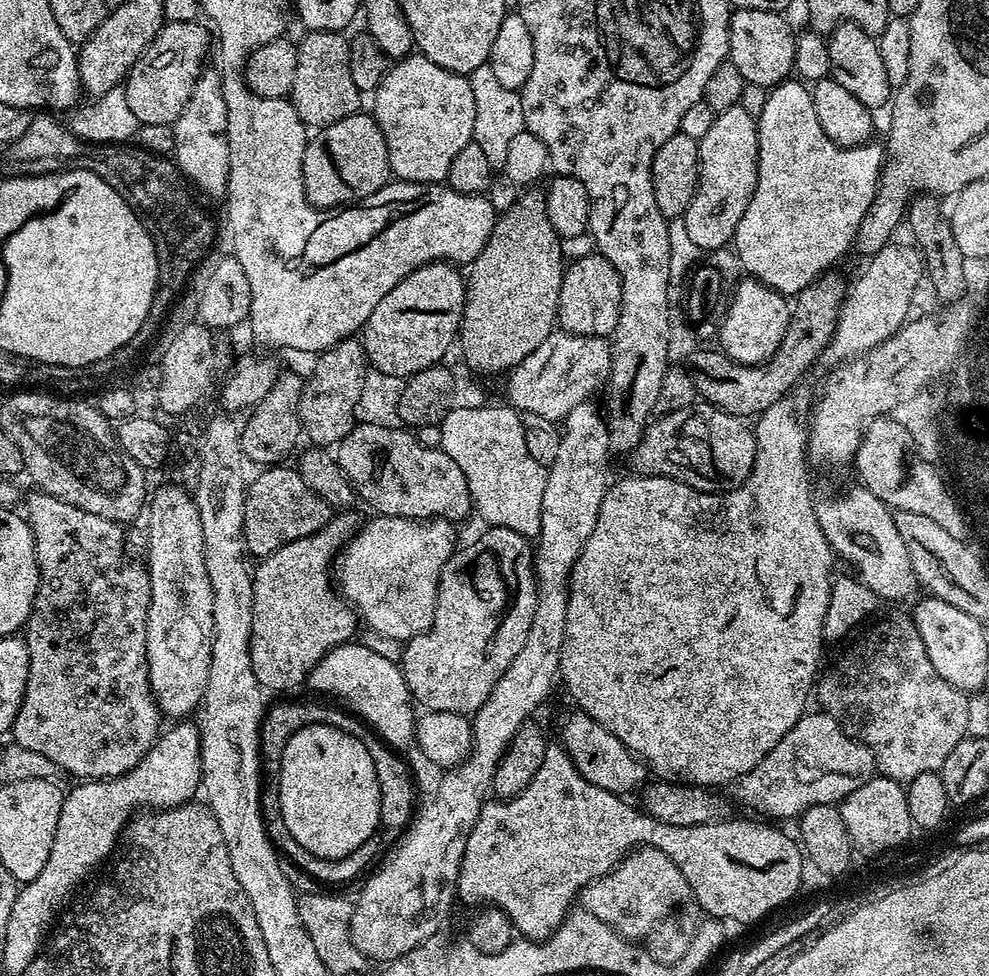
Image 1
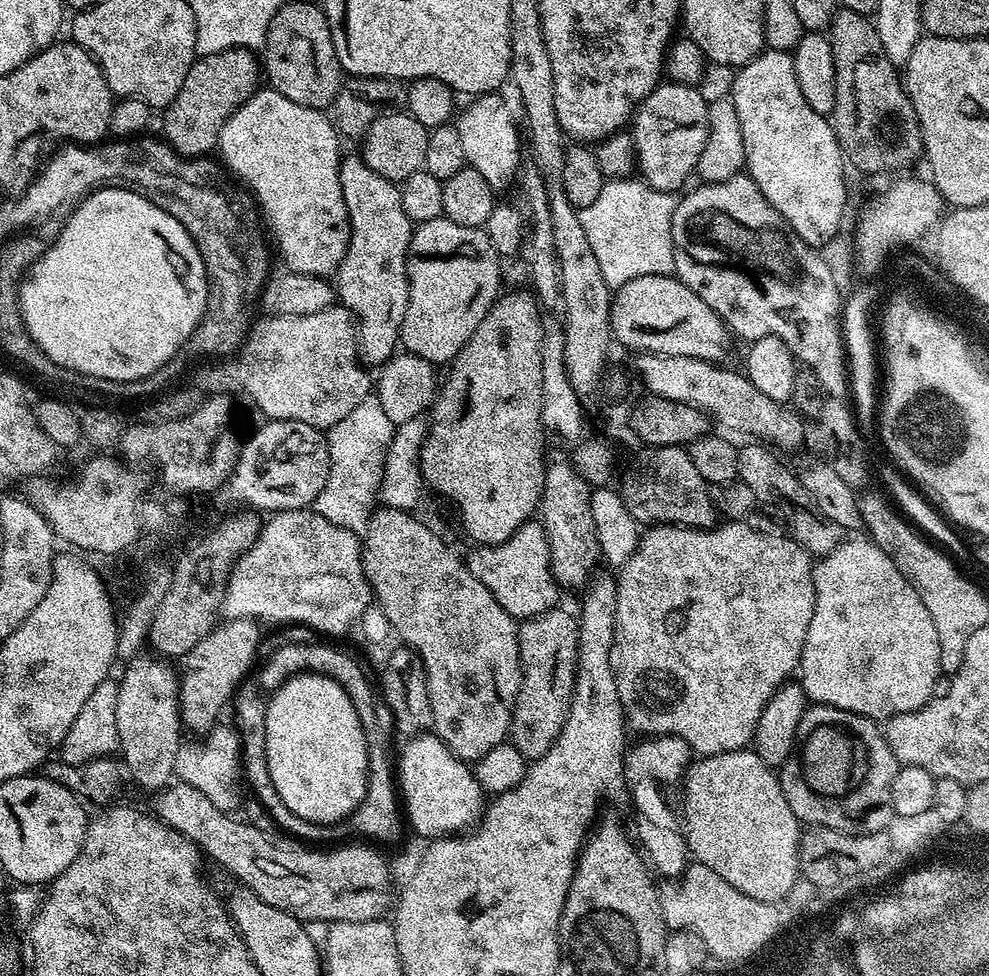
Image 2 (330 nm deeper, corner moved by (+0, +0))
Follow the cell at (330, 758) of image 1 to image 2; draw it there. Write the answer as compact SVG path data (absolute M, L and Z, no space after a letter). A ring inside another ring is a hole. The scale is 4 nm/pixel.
M304 671L297 676L290 677L269 696L266 700L267 708L265 710L265 758L270 782L274 782L274 790L278 790L278 798L282 798L282 802L286 802L286 806L290 806L290 810L294 814L298 814L298 818L306 818L315 824L331 825L347 820L367 792L368 776L366 738L362 730L362 722L358 718L358 710L354 710L354 702L350 702L346 690L342 686L338 686L338 682L334 682L329 676L312 671Z

